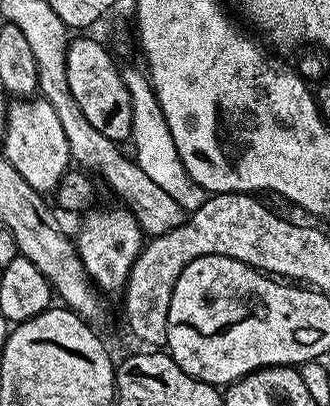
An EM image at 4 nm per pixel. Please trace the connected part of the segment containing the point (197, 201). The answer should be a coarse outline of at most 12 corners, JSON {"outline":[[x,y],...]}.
{"outline":[[146,72],[131,93],[132,158],[186,213],[207,192],[187,173]]}

